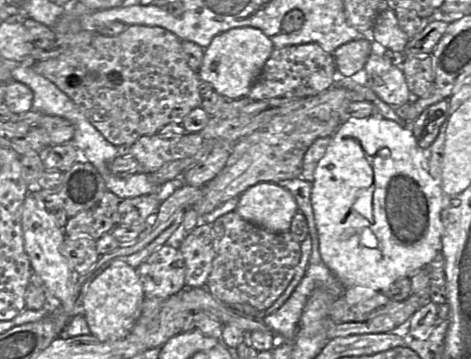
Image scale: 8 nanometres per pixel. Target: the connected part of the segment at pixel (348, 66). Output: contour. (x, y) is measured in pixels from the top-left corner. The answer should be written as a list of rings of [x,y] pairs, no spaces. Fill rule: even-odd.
[[[358,39],[345,43],[333,52],[336,69],[343,76],[350,77],[364,68],[371,53],[369,39]]]

